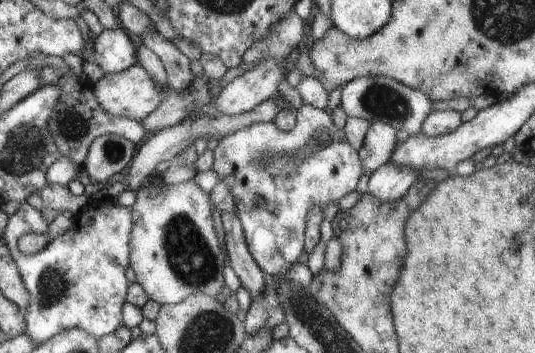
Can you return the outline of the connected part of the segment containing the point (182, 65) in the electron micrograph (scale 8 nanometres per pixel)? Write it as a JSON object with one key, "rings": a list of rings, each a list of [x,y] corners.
{"rings":[[[157,31],[143,35],[141,42],[161,59],[168,76],[170,90],[182,92],[183,89],[192,85],[194,74],[189,67],[190,59],[173,45],[173,42]]]}

